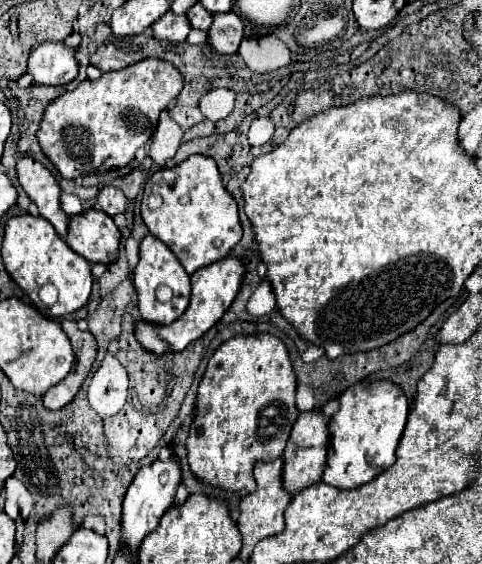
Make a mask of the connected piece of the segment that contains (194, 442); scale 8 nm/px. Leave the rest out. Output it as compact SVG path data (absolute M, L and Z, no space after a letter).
M270 334L256 336L236 336L224 342L210 358L204 378L198 386L196 416L190 426L186 440L186 456L192 474L208 486L222 488L226 492L244 492L252 494L256 490L254 482L254 464L272 462L282 456L290 430L298 418L294 404L296 394L296 376L290 364L286 346Z

